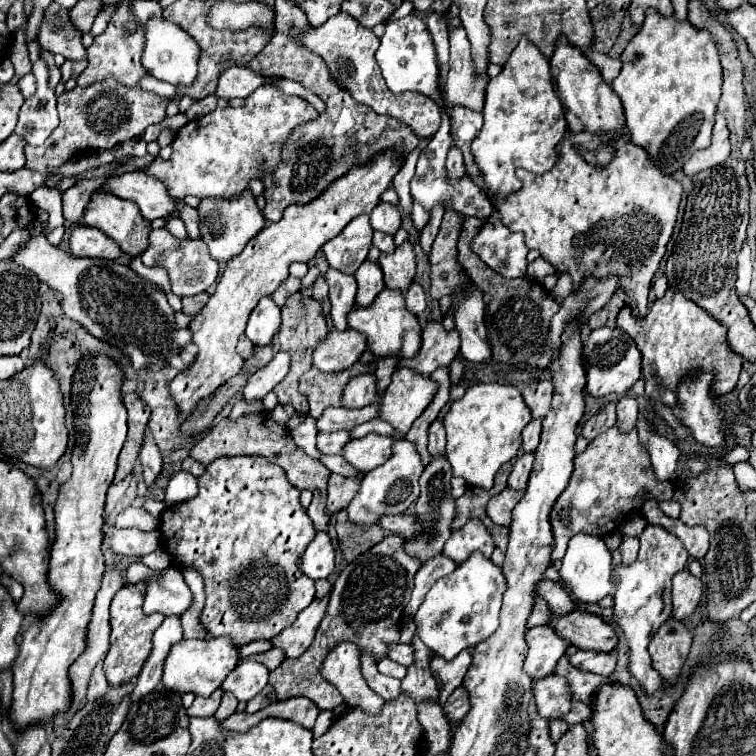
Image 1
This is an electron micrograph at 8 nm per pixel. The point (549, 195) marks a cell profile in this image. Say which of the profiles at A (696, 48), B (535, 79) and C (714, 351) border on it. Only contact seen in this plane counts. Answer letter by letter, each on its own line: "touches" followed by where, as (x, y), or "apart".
A: touches (649, 157)
B: touches (532, 172)
C: touches (642, 316)

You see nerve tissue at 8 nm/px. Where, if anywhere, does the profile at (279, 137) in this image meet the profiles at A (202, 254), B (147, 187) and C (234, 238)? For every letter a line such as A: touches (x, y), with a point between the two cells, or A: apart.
A: apart
B: touches (161, 182)
C: touches (225, 198)

